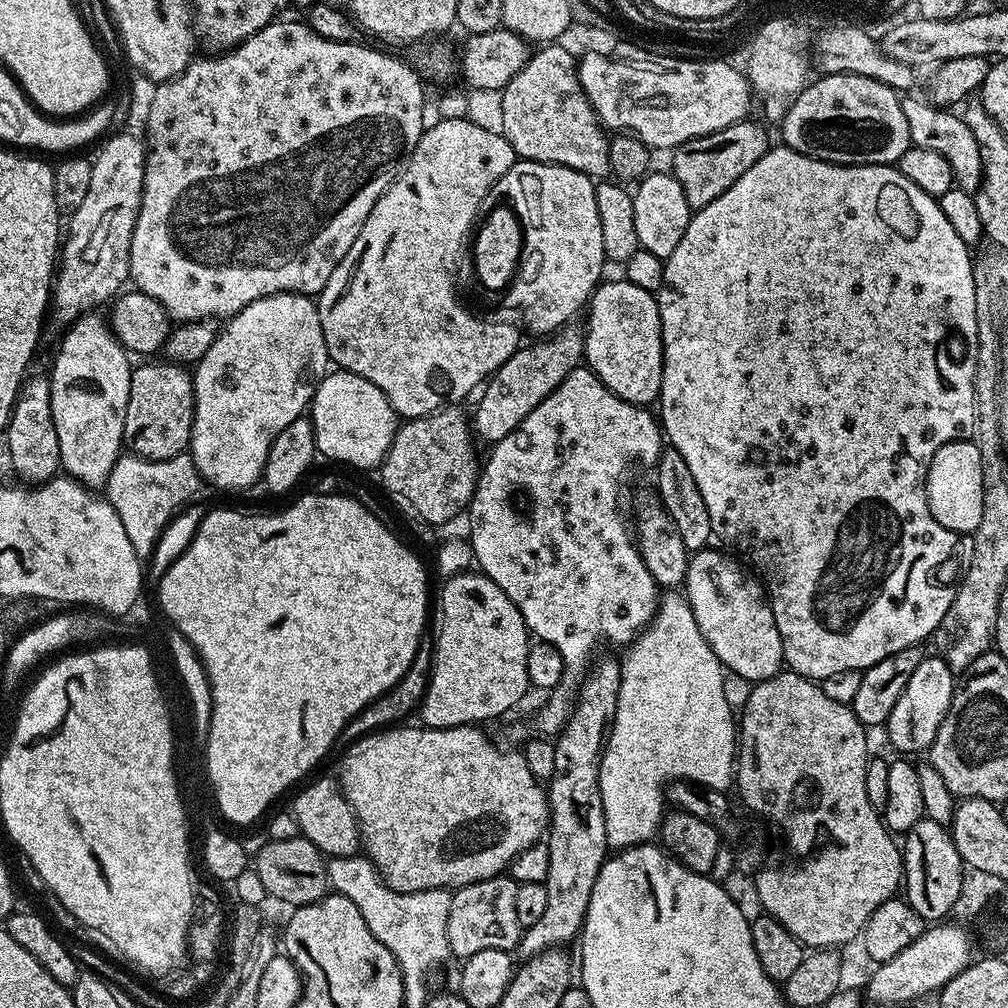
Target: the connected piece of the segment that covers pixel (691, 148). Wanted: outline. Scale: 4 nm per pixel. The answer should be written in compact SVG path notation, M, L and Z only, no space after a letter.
M745 118L714 134L688 140L671 153L670 171L682 186L682 194L686 194L686 202L693 210L704 208L714 202L714 198L730 190L730 186L734 186L734 182L738 182L738 178L742 178L742 174L746 174L746 170L750 170L758 158L768 153L768 132L763 128L765 125L760 124L755 124L752 118Z

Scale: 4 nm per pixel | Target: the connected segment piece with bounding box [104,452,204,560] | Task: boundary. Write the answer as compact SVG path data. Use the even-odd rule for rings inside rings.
M183 452L164 460L146 460L135 454L122 454L112 467L104 494L117 510L135 553L144 560L154 553L154 547L168 523L179 509L195 499L193 497L203 484L189 453Z

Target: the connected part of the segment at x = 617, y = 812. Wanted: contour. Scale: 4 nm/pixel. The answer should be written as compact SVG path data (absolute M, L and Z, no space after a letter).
M668 590L659 597L656 615L648 621L643 632L627 645L625 656L620 666L620 689L618 690L618 710L614 714L612 732L608 736L608 744L600 759L600 789L602 790L602 810L606 814L606 838L609 849L623 850L633 848L636 844L649 843L657 835L662 811L660 804L665 803L664 789L673 780L692 780L695 784L705 784L711 788L728 790L734 784L734 769L738 755L738 720L732 716L732 704L728 701L728 692L724 689L726 669L720 659L710 650L706 638L702 638L702 630L698 630L698 622L694 622L694 614L690 610L687 599L679 591Z

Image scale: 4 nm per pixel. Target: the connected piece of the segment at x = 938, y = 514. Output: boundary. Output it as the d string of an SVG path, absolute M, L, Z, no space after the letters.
M975 441L943 444L932 456L927 474L927 502L935 521L960 536L975 533L982 520L983 497L981 452Z

